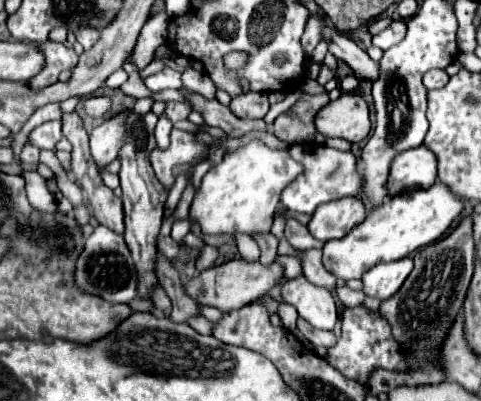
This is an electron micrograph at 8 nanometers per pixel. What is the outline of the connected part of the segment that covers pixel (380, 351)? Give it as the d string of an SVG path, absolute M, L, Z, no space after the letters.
M364 306L344 310L340 340L326 350L326 360L338 368L342 376L360 384L366 384L370 374L378 368L392 372L402 372L402 368L406 368L406 356L402 356L402 348L398 348L396 340L390 336L390 324L378 316L378 310L368 310Z

